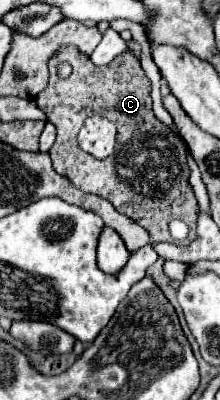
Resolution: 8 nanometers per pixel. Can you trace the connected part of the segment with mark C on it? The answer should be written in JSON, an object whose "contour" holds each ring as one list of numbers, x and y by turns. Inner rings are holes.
{"contour":[[59,50,55,56,57,58,49,62,49,86,39,94,39,98,35,98,35,104,57,128,57,140,49,152,55,170,69,178,79,190,103,196,115,206,115,210,131,216,149,232,153,242,179,244,179,240,171,238,167,224,171,218,185,220,191,234,181,242,181,246,191,244,197,234,199,206,189,184,187,146,175,132,171,132,171,128,155,118,151,108,151,82,139,64,139,58,135,58,133,52,125,52,109,66,95,66,85,54,79,54,79,50],[63,62,73,68,67,78,59,78,57,74,57,68],[93,114,109,118,117,126,117,146,111,158,97,160,77,144,81,124],[143,146,151,150,151,158,143,156]]}

